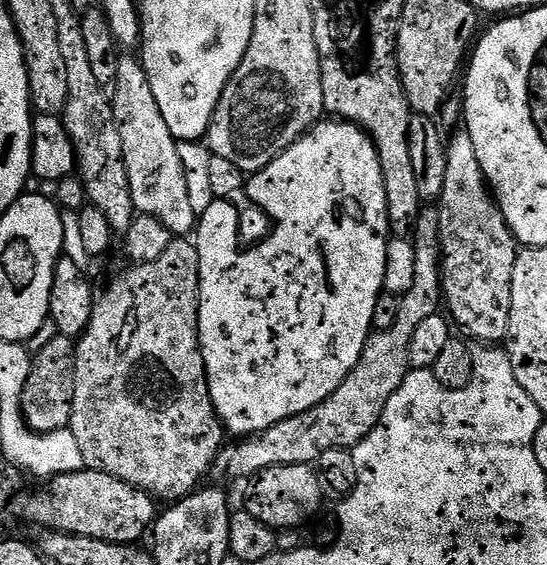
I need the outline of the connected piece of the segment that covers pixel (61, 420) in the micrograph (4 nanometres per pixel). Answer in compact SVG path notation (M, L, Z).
M58 335L47 347L32 354L33 366L27 375L27 387L21 396L21 414L34 433L54 433L69 428L75 399L75 341Z

